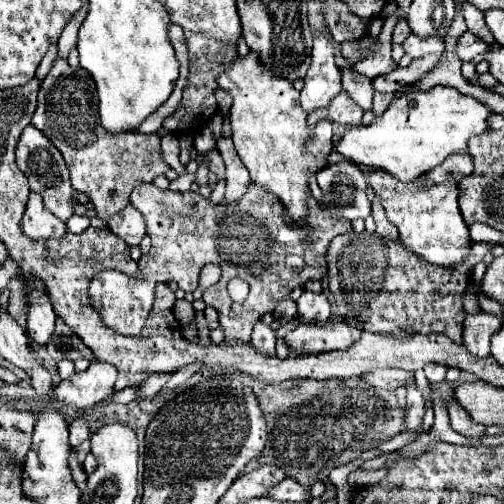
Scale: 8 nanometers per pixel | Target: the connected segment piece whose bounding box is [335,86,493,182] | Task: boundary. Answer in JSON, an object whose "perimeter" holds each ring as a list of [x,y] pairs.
{"perimeter":[[[435,86],[393,100],[389,110],[377,116],[371,126],[347,128],[335,150],[359,166],[381,168],[391,176],[409,182],[431,172],[451,154],[465,154],[469,138],[489,130],[487,120],[491,114],[493,110],[473,96],[465,96],[449,86]]]}

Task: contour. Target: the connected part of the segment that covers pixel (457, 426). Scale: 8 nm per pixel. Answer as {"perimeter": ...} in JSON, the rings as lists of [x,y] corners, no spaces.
{"perimeter":[[[451,400],[451,406],[449,406],[449,416],[451,416],[451,426],[455,432],[463,434],[463,436],[469,436],[469,438],[479,438],[479,436],[485,436],[485,424],[477,424],[469,418],[469,414],[457,404],[457,400]]]}

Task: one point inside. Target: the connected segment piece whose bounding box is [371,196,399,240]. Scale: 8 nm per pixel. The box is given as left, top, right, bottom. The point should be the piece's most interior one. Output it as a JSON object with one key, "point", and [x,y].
{"point":[383,227]}

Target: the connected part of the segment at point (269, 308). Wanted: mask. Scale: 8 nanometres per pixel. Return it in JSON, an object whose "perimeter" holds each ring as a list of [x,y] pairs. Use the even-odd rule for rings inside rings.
{"perimeter":[[[139,184],[131,192],[131,204],[143,214],[147,236],[151,238],[151,250],[137,262],[141,280],[155,284],[175,280],[185,292],[195,292],[201,268],[209,262],[221,266],[221,280],[203,292],[203,300],[221,314],[219,320],[227,344],[239,340],[249,342],[253,324],[263,314],[273,312],[279,300],[287,298],[307,280],[321,280],[327,274],[327,246],[335,236],[351,232],[349,220],[325,216],[315,198],[309,200],[309,226],[293,228],[291,224],[285,224],[283,204],[255,184],[249,186],[247,194],[237,204],[217,206],[191,190],[173,192],[161,190],[155,184]],[[235,276],[249,284],[249,298],[243,304],[233,302],[227,294],[227,282]]]}

